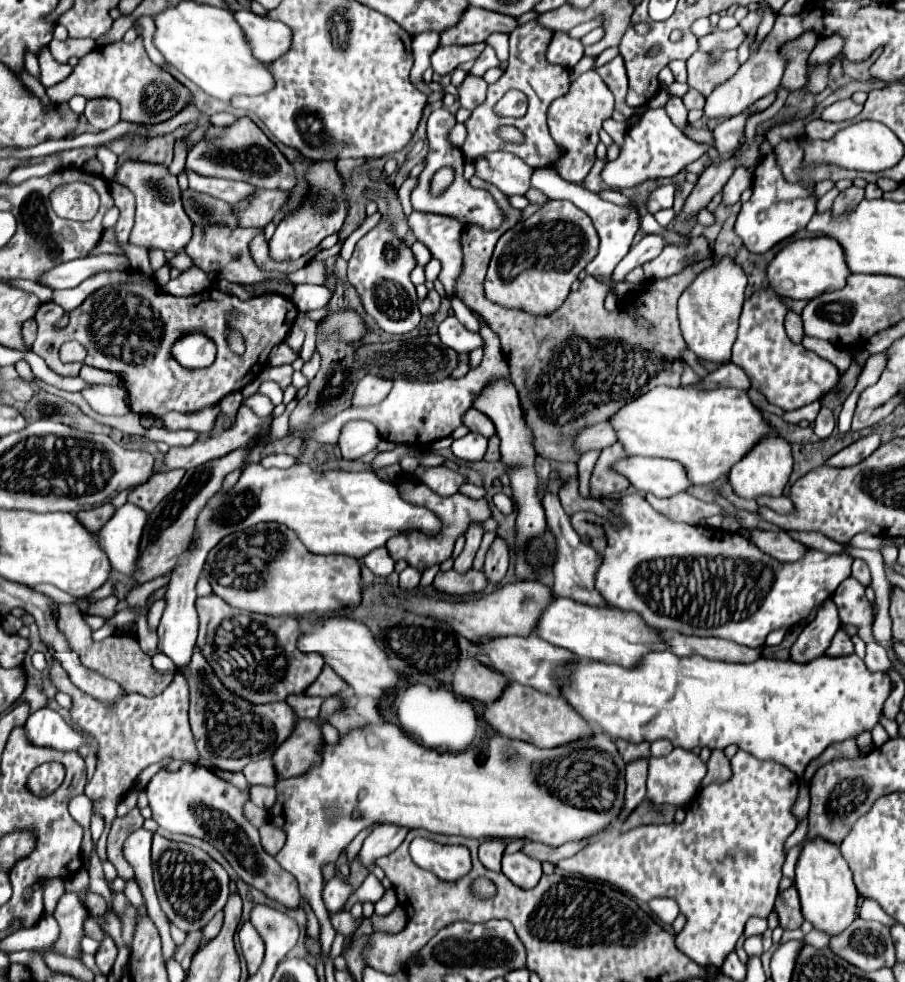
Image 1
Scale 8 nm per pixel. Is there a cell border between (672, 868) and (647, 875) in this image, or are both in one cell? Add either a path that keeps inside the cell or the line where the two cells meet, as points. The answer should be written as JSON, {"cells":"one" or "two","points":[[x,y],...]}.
{"cells":"one","points":[[651,872]]}

